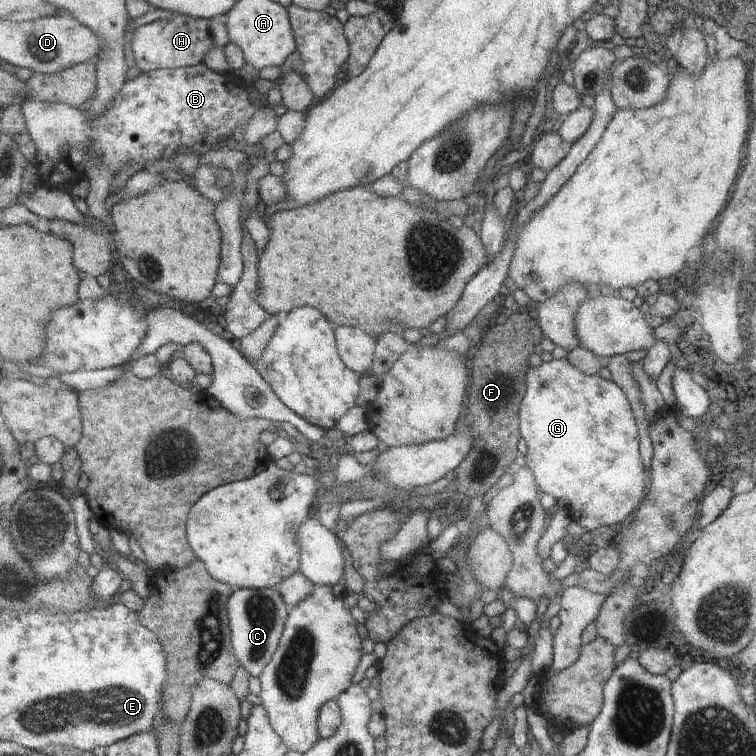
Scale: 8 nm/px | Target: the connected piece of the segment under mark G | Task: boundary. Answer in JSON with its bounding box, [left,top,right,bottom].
[520,359,643,532]

